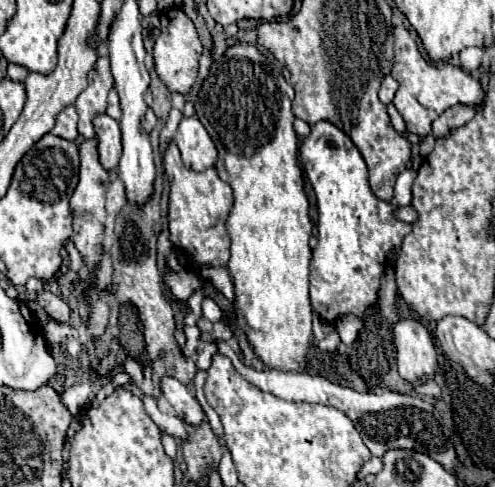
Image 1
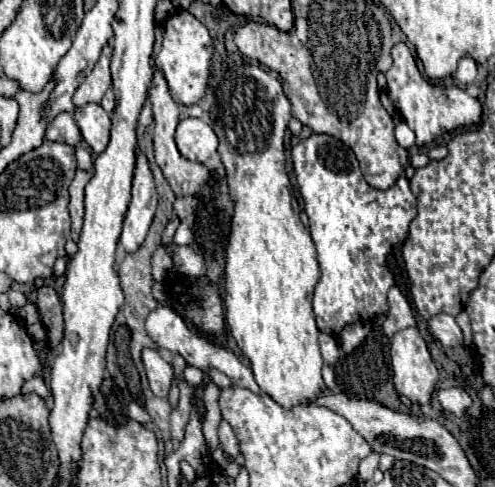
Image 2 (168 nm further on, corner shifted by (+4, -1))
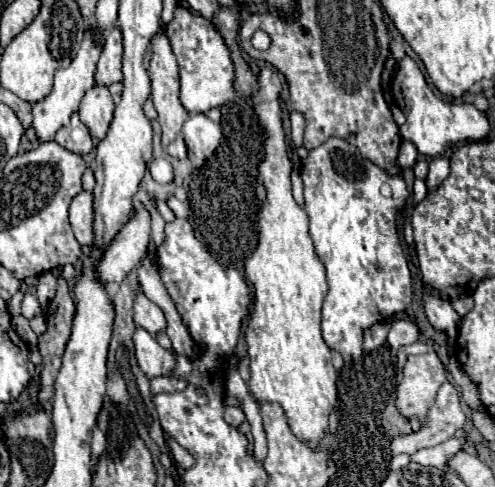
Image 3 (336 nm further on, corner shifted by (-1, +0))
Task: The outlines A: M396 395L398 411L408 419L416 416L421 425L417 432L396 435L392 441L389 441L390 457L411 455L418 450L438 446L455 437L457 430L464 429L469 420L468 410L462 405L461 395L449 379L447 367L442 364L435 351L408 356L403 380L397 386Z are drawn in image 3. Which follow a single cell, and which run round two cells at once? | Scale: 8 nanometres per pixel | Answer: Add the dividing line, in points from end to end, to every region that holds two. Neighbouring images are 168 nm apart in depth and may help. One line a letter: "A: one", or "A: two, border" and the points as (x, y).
A: two, border (449, 379), (436, 392), (423, 423)

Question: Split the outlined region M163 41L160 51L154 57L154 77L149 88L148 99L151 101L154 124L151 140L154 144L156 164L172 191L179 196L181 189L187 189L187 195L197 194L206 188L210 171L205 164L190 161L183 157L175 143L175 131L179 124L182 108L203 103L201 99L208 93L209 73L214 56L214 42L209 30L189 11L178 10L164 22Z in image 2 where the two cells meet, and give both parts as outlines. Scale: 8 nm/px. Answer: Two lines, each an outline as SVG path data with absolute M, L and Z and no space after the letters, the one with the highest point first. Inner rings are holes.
M178 10L170 15L163 26L163 46L155 55L154 63L156 68L163 71L171 98L182 108L203 103L201 99L209 91L207 81L215 51L209 30L186 10Z
M156 67L154 68L154 77L149 88L148 99L151 101L154 115L151 140L154 144L156 164L162 170L162 174L165 176L166 181L169 182L168 184L172 187L174 193L181 196L183 195L181 189L187 189L187 192L185 192L187 195L197 194L199 190L206 188L206 183L210 179L210 171L205 167L205 164L198 163L198 161L190 161L181 155L175 143L175 131L177 124L179 124L179 115L184 111L180 104L177 104L171 98L171 92L169 92L169 86L163 71Z

